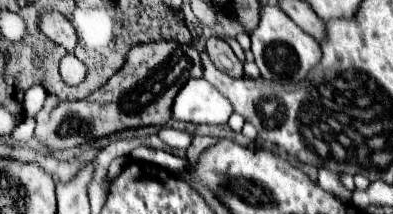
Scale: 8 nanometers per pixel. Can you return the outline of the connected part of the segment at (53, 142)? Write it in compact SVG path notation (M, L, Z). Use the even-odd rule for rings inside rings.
M172 41L136 45L128 53L124 69L90 97L80 101L60 101L58 97L48 95L42 111L36 115L34 135L50 149L70 149L92 141L92 137L106 137L122 129L164 125L170 119L170 103L178 95L178 89L194 77L202 77L202 53L196 47Z

